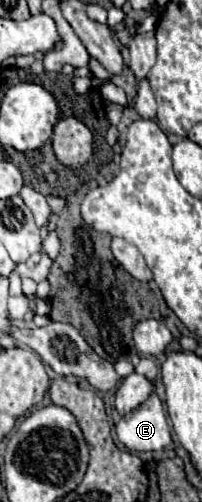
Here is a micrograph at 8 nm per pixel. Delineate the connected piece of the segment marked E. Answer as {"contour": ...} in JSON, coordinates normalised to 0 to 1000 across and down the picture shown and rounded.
{"contour":[[[767,783],[668,819],[609,827],[569,859],[639,898],[777,898],[847,882],[807,803]]]}

